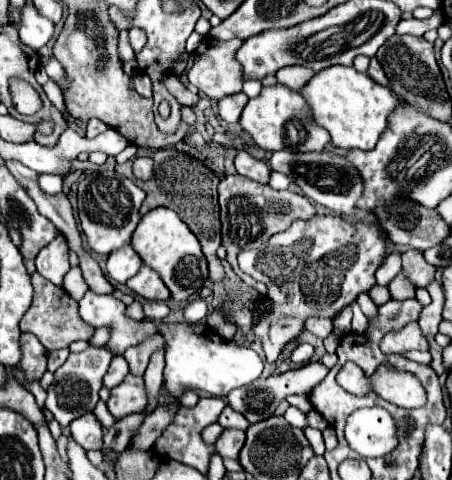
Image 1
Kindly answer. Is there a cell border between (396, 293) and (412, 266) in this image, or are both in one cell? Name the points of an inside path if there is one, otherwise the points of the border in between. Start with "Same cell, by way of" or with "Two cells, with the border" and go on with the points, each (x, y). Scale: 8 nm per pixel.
Two cells, with the border (402, 272), (407, 276), (407, 279), (416, 288)

